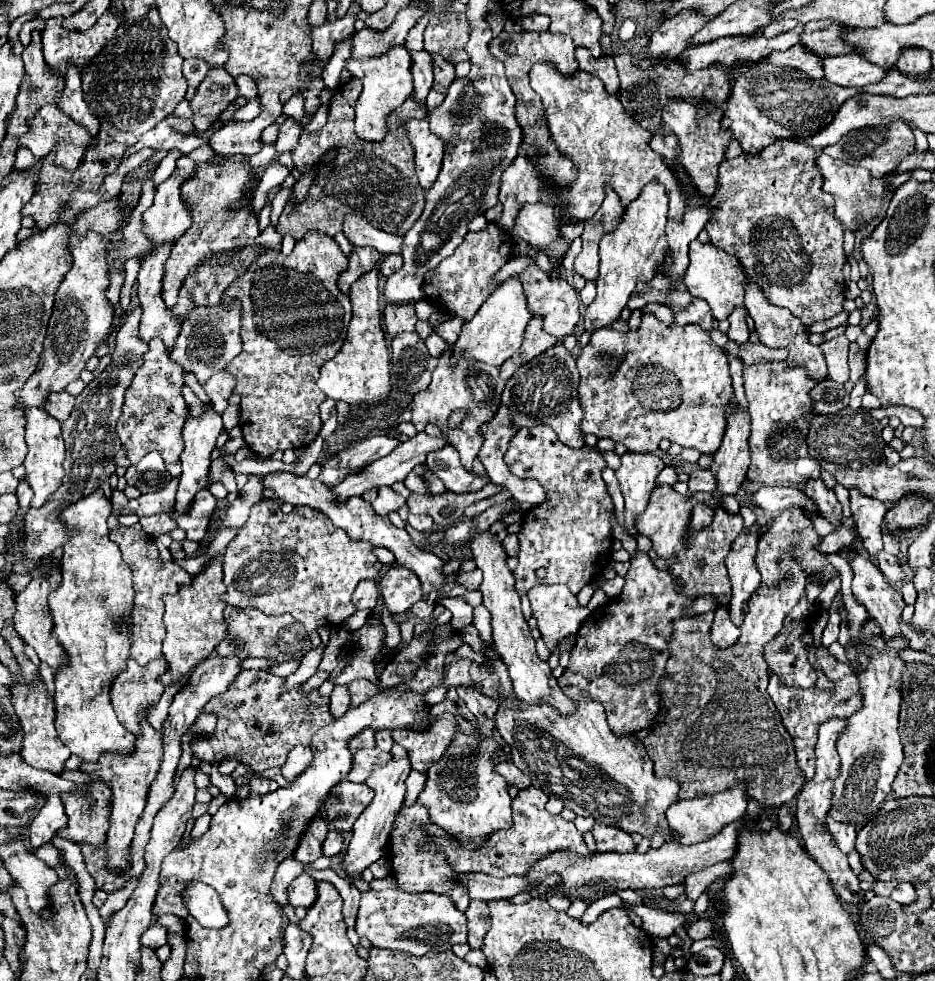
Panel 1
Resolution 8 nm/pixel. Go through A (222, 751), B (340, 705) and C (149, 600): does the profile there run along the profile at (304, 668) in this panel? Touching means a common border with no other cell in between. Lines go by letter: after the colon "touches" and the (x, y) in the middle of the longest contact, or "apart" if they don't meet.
A: touches (290, 686)
B: apart
C: apart

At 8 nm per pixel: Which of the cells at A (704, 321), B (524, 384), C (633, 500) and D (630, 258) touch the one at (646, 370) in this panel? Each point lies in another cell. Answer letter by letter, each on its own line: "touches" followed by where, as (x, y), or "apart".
A: touches (693, 323)
B: touches (578, 397)
C: touches (640, 452)
D: touches (601, 328)

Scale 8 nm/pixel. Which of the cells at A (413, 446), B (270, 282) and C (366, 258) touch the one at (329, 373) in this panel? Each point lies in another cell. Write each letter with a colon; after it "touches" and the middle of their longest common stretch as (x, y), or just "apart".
A: apart
B: touches (337, 351)
C: touches (358, 278)

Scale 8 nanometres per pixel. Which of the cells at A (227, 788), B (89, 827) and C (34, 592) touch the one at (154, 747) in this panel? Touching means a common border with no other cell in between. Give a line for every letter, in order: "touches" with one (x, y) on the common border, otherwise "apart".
A: apart
B: touches (108, 805)
C: apart

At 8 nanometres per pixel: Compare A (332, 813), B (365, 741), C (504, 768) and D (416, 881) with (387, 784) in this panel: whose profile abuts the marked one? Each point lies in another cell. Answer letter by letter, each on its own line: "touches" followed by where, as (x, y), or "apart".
A: touches (366, 806)
B: apart
C: apart
D: touches (395, 819)

